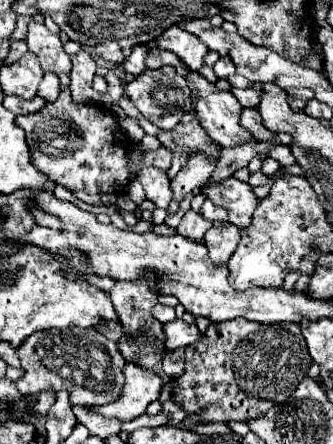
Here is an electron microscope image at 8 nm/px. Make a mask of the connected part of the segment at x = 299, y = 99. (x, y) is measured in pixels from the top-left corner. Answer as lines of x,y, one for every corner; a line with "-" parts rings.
287,89
287,101
295,111
301,111
313,97
315,93
311,89

